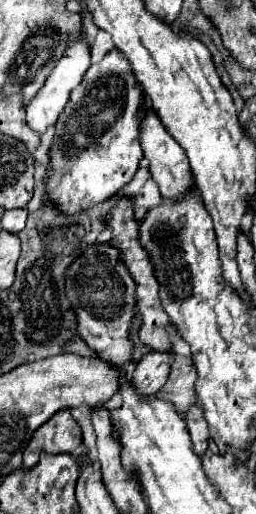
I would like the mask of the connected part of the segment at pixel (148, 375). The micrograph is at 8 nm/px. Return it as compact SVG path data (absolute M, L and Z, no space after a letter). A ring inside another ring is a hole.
M150 351L146 353L132 373L134 385L138 385L138 393L158 393L158 389L168 381L172 351Z

